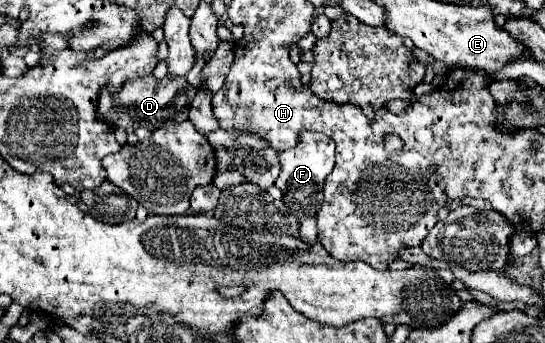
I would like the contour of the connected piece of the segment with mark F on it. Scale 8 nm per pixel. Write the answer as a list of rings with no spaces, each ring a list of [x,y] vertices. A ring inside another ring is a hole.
[[[302,131],[298,135],[298,143],[294,149],[280,151],[278,153],[282,171],[276,179],[276,185],[284,191],[284,203],[290,213],[294,213],[298,219],[304,215],[314,217],[322,205],[322,185],[324,179],[334,169],[334,141],[322,133]]]

